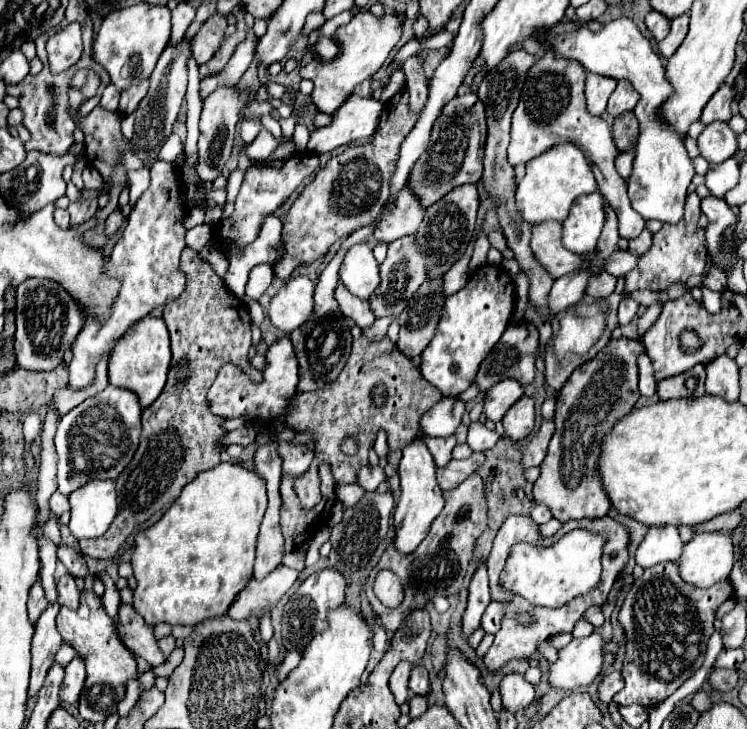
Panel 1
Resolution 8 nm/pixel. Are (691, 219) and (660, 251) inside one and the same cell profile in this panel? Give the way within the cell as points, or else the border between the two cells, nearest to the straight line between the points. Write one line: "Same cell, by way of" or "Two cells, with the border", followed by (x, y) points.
Same cell, by way of (674, 260)

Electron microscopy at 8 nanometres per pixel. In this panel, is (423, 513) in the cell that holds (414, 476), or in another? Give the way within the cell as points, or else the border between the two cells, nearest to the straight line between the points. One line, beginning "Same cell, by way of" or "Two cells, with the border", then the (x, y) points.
Same cell, by way of (417, 495)

